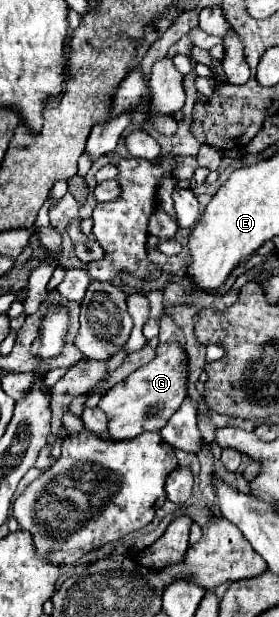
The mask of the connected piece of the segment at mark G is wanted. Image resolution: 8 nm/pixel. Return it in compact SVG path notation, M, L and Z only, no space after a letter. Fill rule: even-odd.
M160 343L150 363L102 395L98 405L108 415L108 439L130 441L148 429L160 431L168 423L186 397L186 359L188 355L178 343Z

